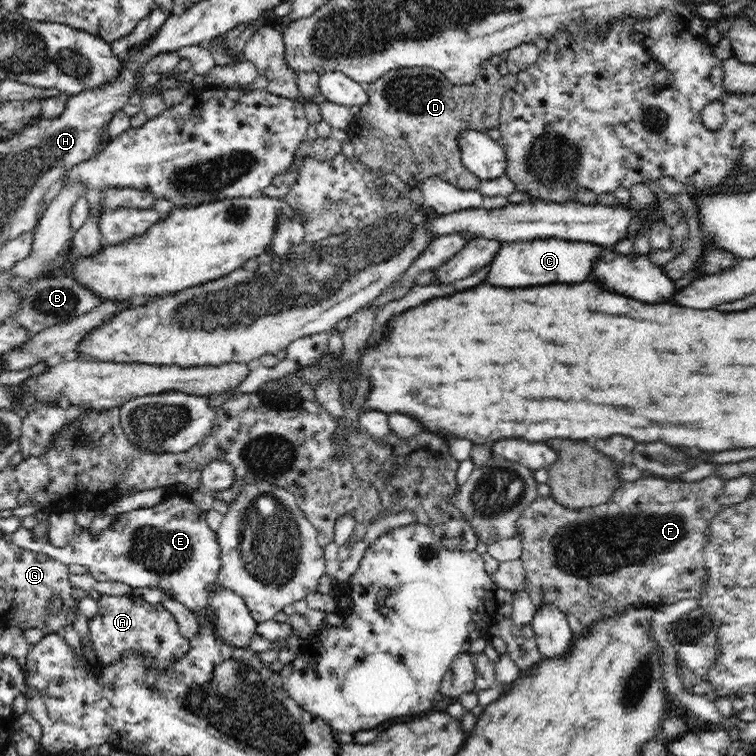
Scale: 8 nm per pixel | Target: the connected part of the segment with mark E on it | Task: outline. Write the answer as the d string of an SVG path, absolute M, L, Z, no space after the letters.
M166 497L152 508L118 514L116 520L96 538L92 538L86 528L78 526L70 542L62 548L55 548L48 535L36 538L26 528L20 528L10 535L22 549L52 557L62 564L76 564L89 569L89 574L100 582L125 582L133 589L157 586L166 596L207 620L215 638L222 639L231 647L248 649L257 631L257 623L245 600L224 586L208 590L218 582L222 565L217 533L210 530L206 522L207 512L196 508L190 498L182 502L168 502L168 499Z

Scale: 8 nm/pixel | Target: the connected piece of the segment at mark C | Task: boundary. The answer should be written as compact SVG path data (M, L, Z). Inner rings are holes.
M536 239L503 243L496 258L490 262L490 271L484 279L488 285L504 288L542 287L548 284L578 284L589 281L596 264L612 246L582 241Z

